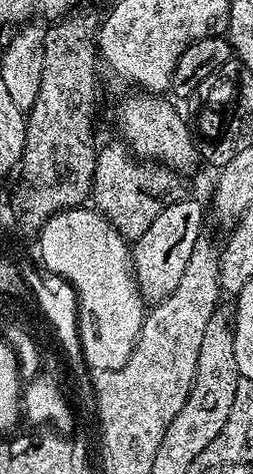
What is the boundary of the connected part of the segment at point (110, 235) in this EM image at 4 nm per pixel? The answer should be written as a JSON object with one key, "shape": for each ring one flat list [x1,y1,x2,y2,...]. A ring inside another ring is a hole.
{"shape":[[88,206,56,212,39,230,39,238,43,267,68,280,76,292,85,365,96,372,118,370,130,358,146,315,145,301,132,277,129,241,114,230,110,221]]}

